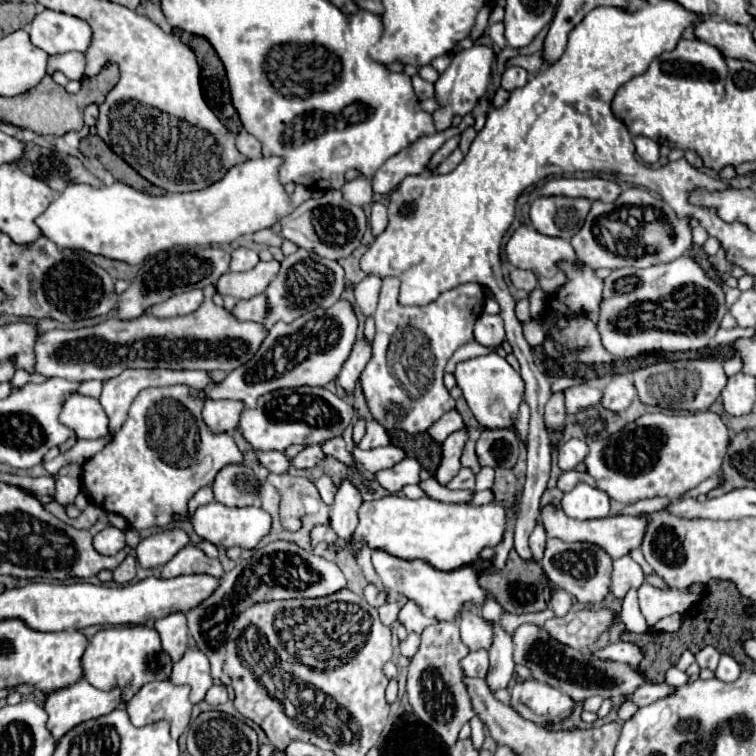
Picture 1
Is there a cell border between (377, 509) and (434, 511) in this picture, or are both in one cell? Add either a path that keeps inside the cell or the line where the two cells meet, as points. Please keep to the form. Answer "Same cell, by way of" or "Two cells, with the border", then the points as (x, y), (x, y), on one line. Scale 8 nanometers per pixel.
Same cell, by way of (390, 519)

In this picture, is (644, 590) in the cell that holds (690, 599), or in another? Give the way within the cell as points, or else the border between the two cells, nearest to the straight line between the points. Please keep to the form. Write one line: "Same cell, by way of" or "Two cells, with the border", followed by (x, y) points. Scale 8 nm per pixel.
Same cell, by way of (667, 598)

